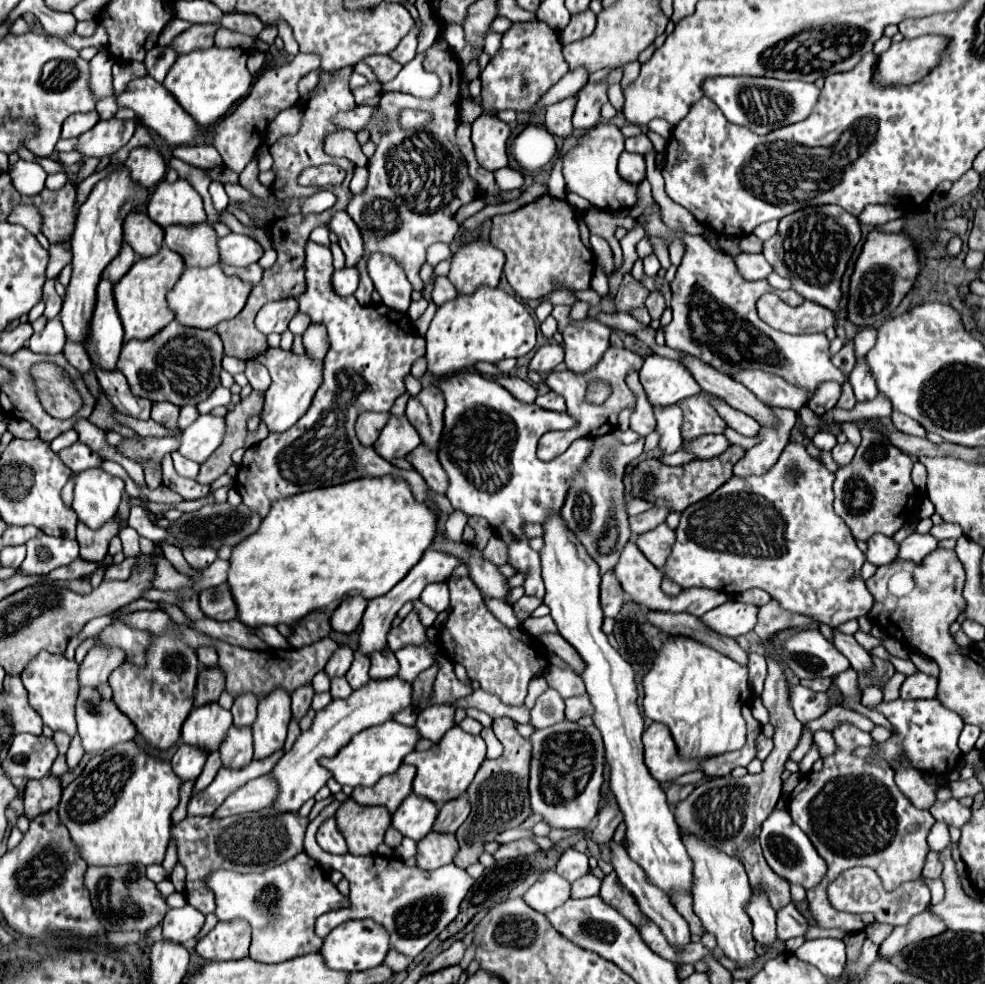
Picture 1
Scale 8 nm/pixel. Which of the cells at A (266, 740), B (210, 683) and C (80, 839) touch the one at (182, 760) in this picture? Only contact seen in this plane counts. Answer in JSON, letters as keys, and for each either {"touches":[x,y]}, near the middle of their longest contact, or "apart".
{"A":"apart","B":"apart","C":{"touches":[174,772]}}

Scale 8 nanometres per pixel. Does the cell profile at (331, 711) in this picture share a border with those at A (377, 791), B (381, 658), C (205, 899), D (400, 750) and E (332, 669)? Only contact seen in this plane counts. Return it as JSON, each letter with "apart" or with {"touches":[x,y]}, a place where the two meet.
{"A":"apart","B":{"touches":[384,678]},"C":{"touches":[283,812]},"D":{"touches":[346,744]},"E":"apart"}

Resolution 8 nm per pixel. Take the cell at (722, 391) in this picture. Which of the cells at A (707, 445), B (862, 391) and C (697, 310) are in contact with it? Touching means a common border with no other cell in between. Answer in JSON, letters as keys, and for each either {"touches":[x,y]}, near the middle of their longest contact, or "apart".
{"A":"apart","B":"apart","C":{"touches":[706,362]}}

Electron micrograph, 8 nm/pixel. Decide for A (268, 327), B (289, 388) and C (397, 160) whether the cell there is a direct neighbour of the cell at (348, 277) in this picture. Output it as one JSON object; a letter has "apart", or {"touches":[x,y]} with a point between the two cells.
{"A":"apart","B":"apart","C":{"touches":[358,279]}}

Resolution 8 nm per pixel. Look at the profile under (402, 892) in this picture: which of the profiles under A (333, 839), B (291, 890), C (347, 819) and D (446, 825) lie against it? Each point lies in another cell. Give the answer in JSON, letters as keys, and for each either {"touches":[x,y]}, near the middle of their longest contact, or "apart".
{"A":{"touches":[320,846]},"B":{"touches":[328,912]},"C":{"touches":[361,855]},"D":"apart"}

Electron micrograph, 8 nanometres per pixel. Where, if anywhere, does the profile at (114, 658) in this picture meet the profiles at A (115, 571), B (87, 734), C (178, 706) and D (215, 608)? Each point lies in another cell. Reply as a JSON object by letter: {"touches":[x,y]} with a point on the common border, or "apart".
{"A":"apart","B":{"touches":[88,687]},"C":{"touches":[114,670]},"D":"apart"}

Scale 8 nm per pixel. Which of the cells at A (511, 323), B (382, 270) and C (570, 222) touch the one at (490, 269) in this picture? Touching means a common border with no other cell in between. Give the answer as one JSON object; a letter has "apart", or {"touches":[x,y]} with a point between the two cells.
{"A":{"touches":[477,289]},"B":"apart","C":{"touches":[501,252]}}

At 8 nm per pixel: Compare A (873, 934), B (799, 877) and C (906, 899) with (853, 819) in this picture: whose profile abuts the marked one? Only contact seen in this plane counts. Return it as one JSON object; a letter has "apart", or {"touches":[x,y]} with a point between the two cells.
{"A":{"touches":[868,925]},"B":{"touches":[813,846]},"C":{"touches":[880,881]}}

